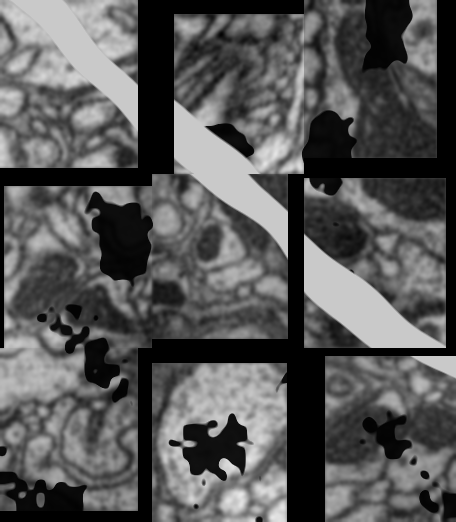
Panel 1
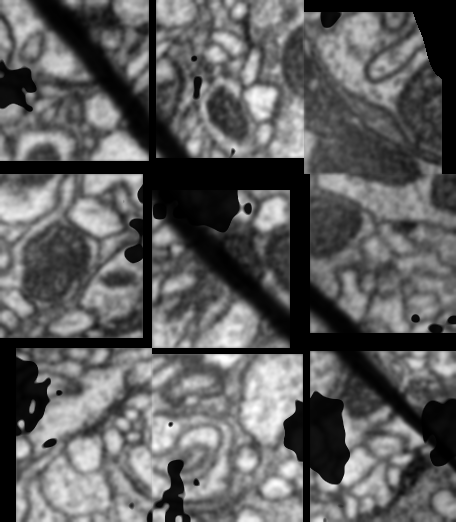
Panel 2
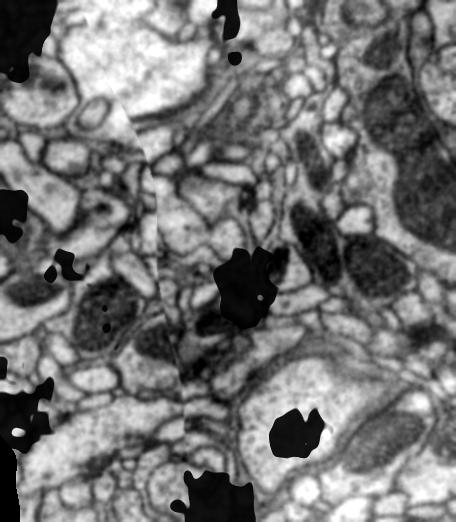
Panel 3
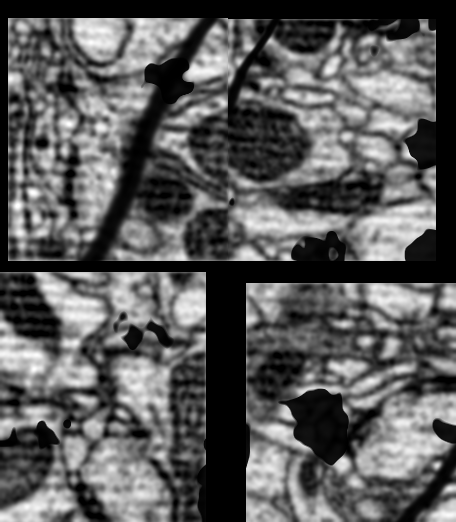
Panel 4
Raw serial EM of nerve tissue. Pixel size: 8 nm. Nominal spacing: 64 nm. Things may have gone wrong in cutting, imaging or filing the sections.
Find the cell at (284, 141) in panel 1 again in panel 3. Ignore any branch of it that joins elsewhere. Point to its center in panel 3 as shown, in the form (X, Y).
(263, 191)

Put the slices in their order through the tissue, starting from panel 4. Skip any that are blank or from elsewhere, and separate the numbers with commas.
4, 2, 3, 1

